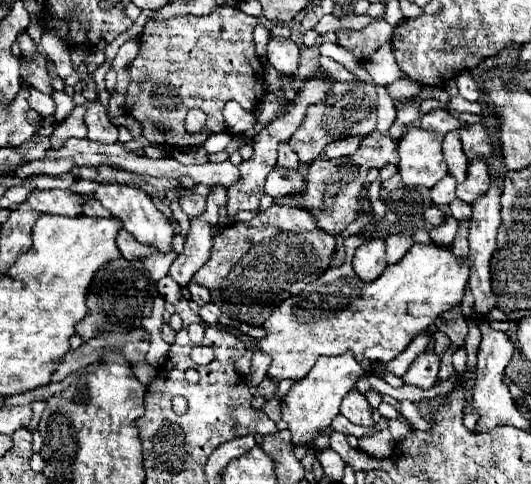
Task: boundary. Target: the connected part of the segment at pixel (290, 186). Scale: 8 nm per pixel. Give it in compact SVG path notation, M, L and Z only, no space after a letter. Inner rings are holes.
M274 168L266 178L266 194L278 198L286 194L300 194L304 190L304 174L300 170L286 170L282 174L278 168Z

